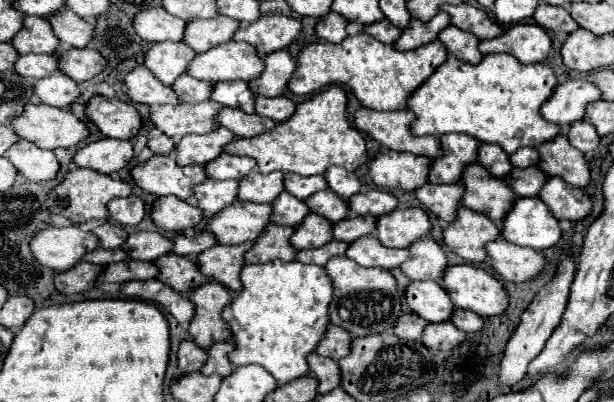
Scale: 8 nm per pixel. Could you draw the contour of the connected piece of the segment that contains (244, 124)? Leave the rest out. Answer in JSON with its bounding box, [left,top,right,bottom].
[216,107,276,137]

